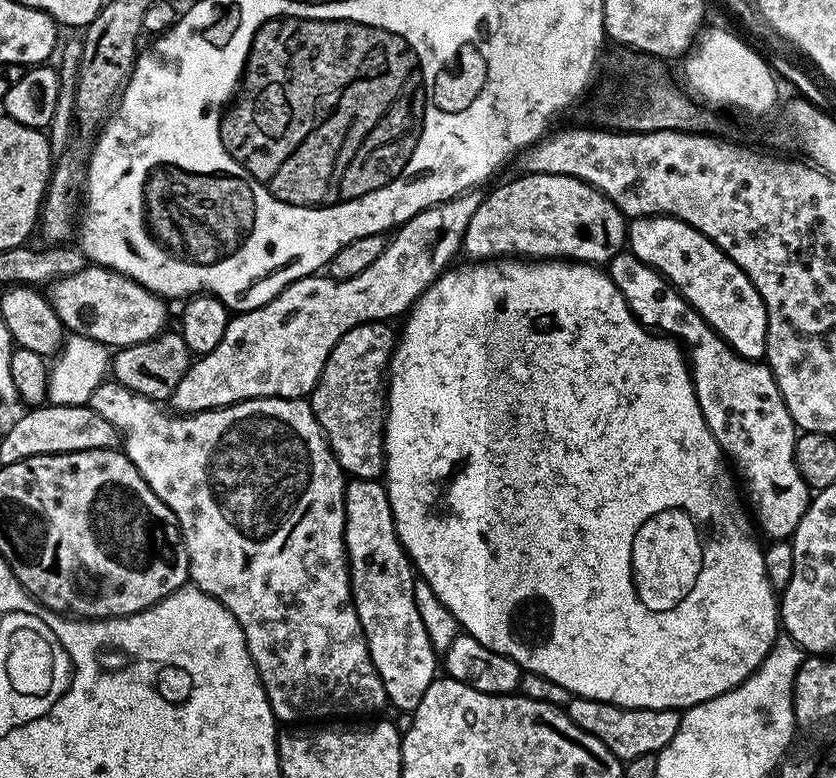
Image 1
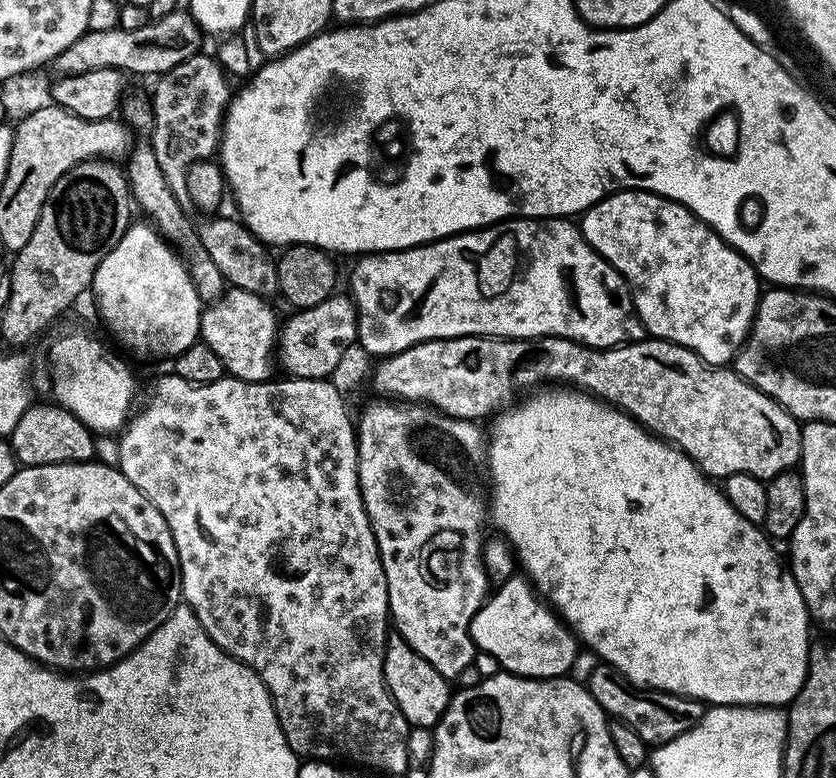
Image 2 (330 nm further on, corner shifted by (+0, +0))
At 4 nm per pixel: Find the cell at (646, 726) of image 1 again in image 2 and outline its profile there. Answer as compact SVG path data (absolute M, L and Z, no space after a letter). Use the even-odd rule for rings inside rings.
M597 663L594 674L586 682L588 693L598 702L605 716L613 720L626 722L649 746L665 744L690 730L703 718L705 705L699 700L691 700L689 696L679 696L669 692L659 692L653 688L639 688L631 684L617 668Z

